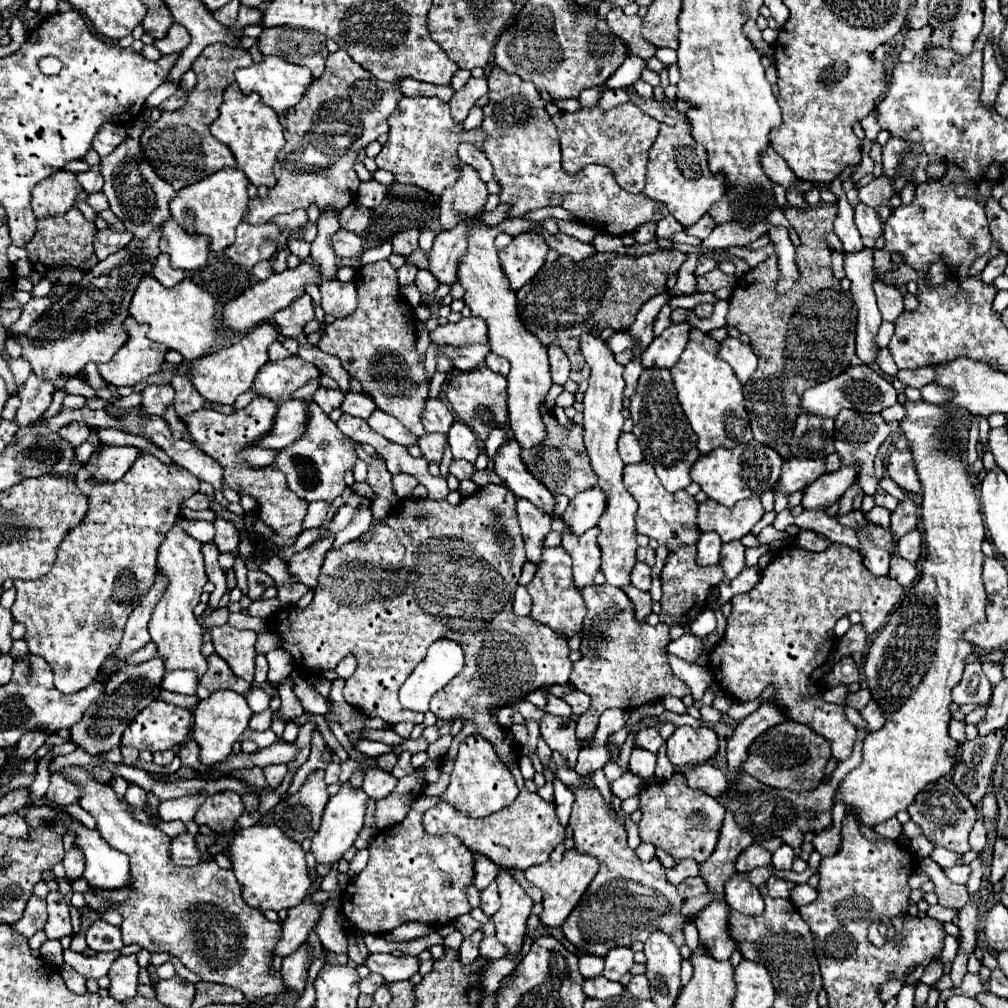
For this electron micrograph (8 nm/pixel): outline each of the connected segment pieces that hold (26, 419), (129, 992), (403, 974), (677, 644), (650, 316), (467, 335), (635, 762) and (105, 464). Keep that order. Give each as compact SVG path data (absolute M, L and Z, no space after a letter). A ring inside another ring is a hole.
M31 372L23 390L19 390L21 408L17 412L17 426L25 426L39 420L43 412L49 408L53 392L55 392L53 384L45 384L45 380L37 380L37 376L33 376Z
M129 954L129 956L121 956L117 958L111 968L109 968L109 980L111 980L111 988L109 988L109 996L113 996L119 1002L125 1002L129 998L135 996L137 992L137 972L139 972L139 964L137 964L137 956Z
M369 954L365 966L371 972L377 972L385 978L385 982L409 980L419 970L417 956L391 956L391 954Z
M685 632L679 640L673 640L667 650L671 654L687 660L687 662L695 662L701 656L701 652L703 652L703 640L701 638L695 638L689 632Z
M667 294L653 296L653 298L639 310L635 322L633 322L633 324L629 326L629 330L627 330L629 336L637 340L641 352L643 352L643 350L653 342L653 338L655 338L655 336L653 336L653 320L655 320L655 316L659 314L659 310L661 310L661 306L663 306L665 302L669 302L669 296L667 296Z
M461 318L457 324L437 326L431 334L431 340L441 348L443 344L463 346L463 344L487 344L487 328L481 318Z
M635 748L631 752L631 760L629 760L629 770L635 774L635 776L641 776L641 778L651 778L653 772L655 772L655 762L657 762L657 756L651 754L649 750L643 750L643 748Z
M107 446L101 454L93 454L83 468L99 482L117 482L133 466L133 460L137 460L139 454L141 450L133 446Z

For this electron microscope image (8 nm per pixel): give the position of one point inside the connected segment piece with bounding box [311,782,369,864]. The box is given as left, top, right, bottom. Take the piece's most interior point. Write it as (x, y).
(343, 818)

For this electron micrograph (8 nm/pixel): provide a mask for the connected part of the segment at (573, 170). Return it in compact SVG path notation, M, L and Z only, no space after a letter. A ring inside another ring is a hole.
M625 102L611 110L589 106L573 114L559 112L551 120L557 126L561 138L561 152L563 152L561 166L567 174L577 174L587 164L601 164L615 174L615 180L623 190L631 194L643 192L649 148L653 146L657 132L661 128L661 124L655 118L645 114L633 102Z

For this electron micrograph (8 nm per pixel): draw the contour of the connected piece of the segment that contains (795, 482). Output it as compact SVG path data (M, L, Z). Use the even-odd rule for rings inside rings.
M791 458L783 464L777 488L793 494L813 484L821 474L825 474L825 458Z

